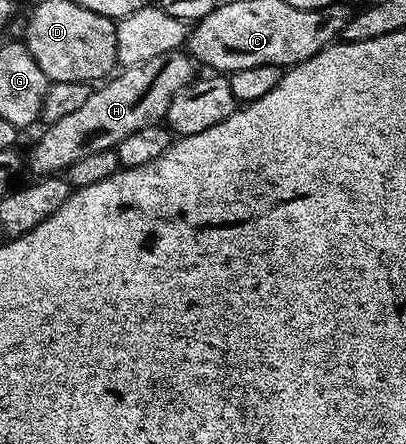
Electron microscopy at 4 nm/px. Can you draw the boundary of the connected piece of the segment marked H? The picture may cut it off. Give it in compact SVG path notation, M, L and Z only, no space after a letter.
M184 48L123 67L115 76L97 85L90 100L86 100L82 108L43 127L40 139L33 144L32 151L26 154L27 169L29 166L36 178L60 176L67 172L74 160L82 160L82 156L115 150L133 132L161 125L167 119L170 100L174 100L174 96L178 96L186 84L195 82L197 77L198 63Z

